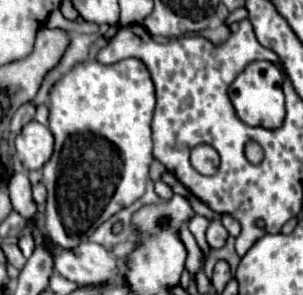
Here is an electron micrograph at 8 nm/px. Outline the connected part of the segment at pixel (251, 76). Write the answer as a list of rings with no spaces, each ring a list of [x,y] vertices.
[[[252,61],[244,71],[238,73],[234,83],[228,89],[228,97],[234,105],[234,111],[240,121],[250,127],[266,127],[278,129],[284,123],[284,93],[282,93],[282,75],[278,65],[270,61]]]

